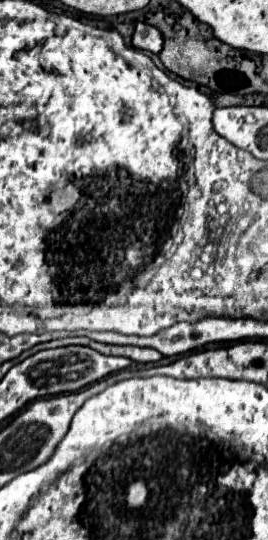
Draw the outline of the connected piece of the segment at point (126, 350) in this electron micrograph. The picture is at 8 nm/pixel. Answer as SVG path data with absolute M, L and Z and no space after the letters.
M84 340L84 342L78 342L78 344L84 344L84 346L90 346L94 348L96 352L104 352L104 354L112 354L112 356L124 356L124 358L130 358L134 362L158 362L162 358L162 354L154 348L138 348L138 346L110 346L110 344L98 344L98 342L92 342L92 340Z

